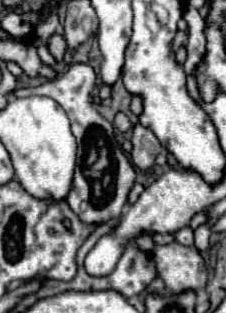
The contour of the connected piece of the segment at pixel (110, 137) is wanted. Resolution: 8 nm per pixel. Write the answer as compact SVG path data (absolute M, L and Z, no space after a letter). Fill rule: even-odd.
M73 64L63 76L59 76L55 80L47 80L35 88L27 88L21 92L23 96L39 94L39 96L53 98L55 102L59 102L63 106L63 110L67 112L67 116L71 120L71 130L77 138L79 150L77 150L75 184L67 196L67 204L85 224L103 224L109 218L111 220L119 218L123 212L123 206L127 202L127 196L135 184L135 168L129 162L123 148L117 144L113 124L107 122L93 108L93 104L89 100L91 98L89 92L95 86L95 78L97 76L89 64ZM83 200L87 200L91 204L89 210L85 210L85 212L81 212L81 208L79 208Z

